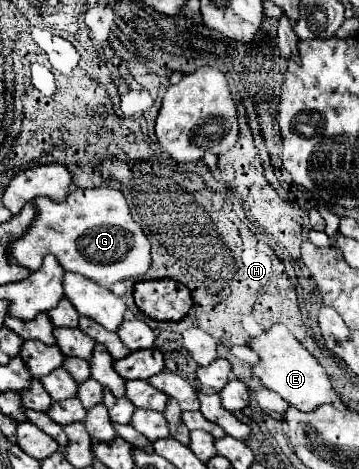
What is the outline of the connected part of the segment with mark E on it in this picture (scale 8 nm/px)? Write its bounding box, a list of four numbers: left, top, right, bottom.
[249,323,341,411]

